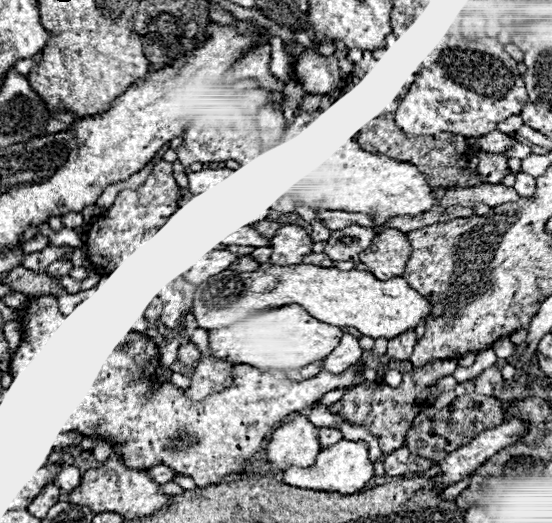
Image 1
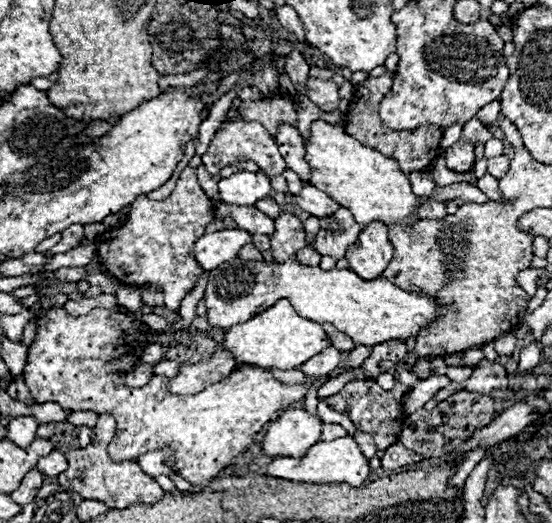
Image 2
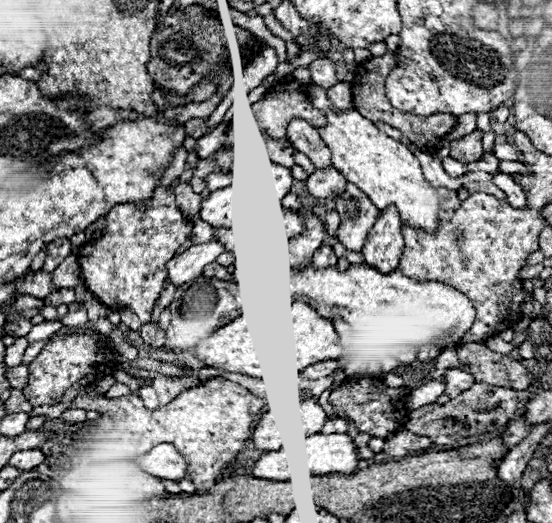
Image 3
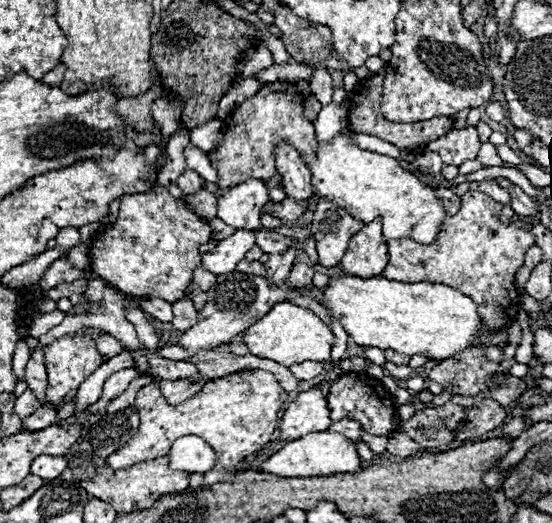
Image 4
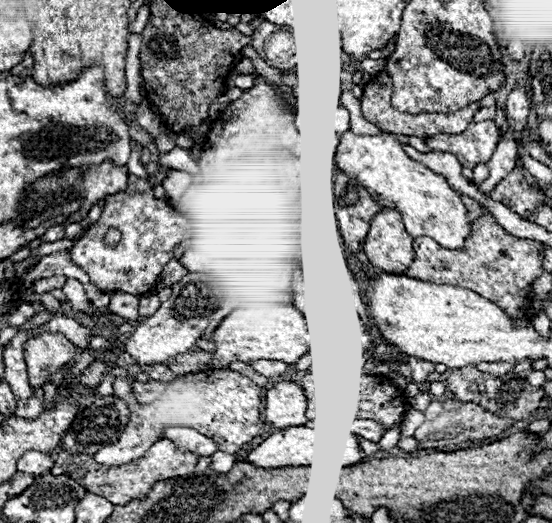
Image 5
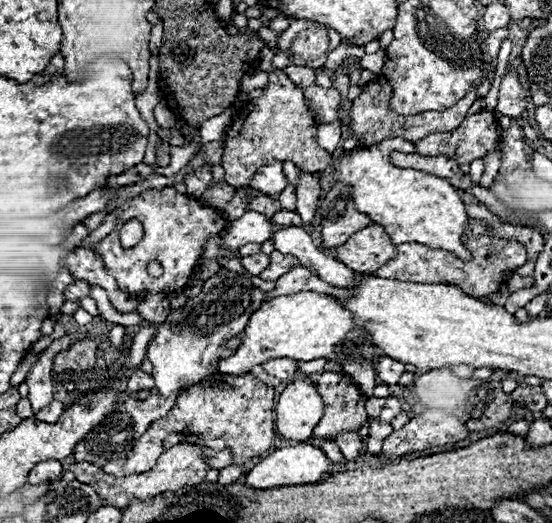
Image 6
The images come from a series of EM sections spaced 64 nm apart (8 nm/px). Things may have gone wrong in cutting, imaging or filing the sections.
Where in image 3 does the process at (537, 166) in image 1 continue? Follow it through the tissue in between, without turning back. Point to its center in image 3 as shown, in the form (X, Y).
(508, 167)

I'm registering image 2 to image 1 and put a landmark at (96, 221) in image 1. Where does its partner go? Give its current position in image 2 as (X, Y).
(117, 230)

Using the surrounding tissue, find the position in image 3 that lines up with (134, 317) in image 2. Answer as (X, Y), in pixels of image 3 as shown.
(117, 336)

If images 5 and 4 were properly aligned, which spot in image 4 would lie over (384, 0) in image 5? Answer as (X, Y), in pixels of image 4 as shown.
(379, 4)

